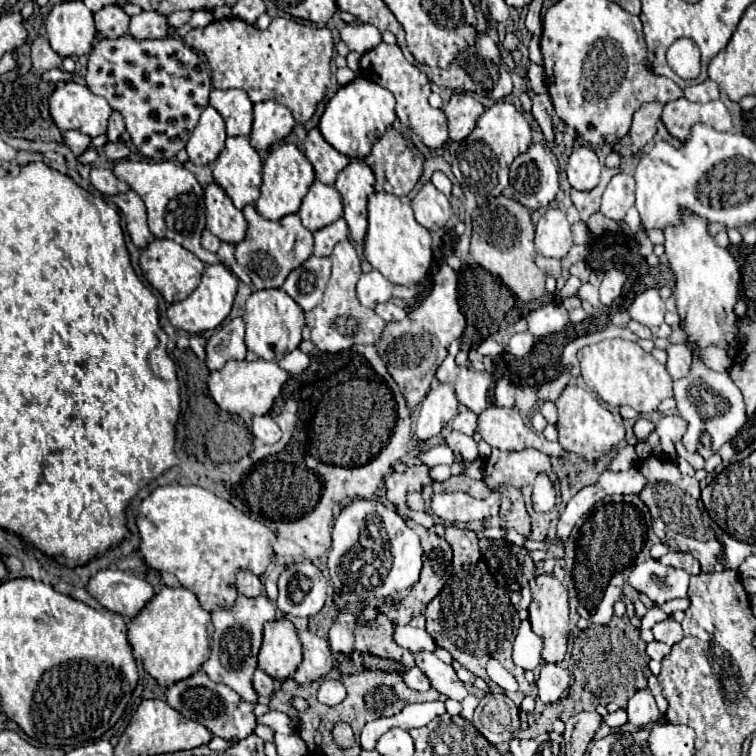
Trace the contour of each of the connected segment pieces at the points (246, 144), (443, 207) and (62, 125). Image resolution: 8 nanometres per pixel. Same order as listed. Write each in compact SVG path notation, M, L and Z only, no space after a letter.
M246 136L226 138L224 150L212 164L212 176L238 210L260 196L262 160Z
M432 182L424 184L422 190L414 196L412 208L416 222L428 230L442 228L452 216L452 206L448 198Z
M76 82L58 84L48 102L50 116L60 130L80 130L92 138L106 132L112 108L86 86Z

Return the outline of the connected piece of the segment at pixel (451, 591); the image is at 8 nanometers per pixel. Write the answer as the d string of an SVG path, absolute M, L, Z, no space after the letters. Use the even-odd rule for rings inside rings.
M448 526L446 528L446 542L454 550L452 566L454 572L442 592L428 604L426 610L426 632L434 638L436 646L448 650L454 660L458 660L466 670L470 670L474 676L480 676L488 682L490 692L502 692L486 674L486 662L488 658L496 658L508 672L514 674L518 680L518 692L514 694L516 706L526 696L536 698L536 684L530 684L524 678L524 670L512 662L512 644L516 638L516 630L520 626L520 618L516 608L510 602L510 596L498 596L496 594L496 580L488 572L480 548L478 548L478 536L474 530Z

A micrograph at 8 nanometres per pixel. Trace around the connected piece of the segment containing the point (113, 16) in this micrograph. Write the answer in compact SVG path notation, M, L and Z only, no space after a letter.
M110 4L94 14L94 22L98 32L104 38L120 38L126 34L126 28L130 24L130 16L116 4Z

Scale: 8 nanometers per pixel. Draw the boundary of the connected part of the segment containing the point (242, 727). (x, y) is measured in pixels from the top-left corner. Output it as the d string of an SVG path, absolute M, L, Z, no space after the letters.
M198 670L196 674L174 682L166 688L166 702L174 710L178 710L182 716L204 724L214 736L226 738L226 740L242 740L250 736L256 728L256 716L254 716L254 704L248 704L242 700L232 688L226 684L216 684L208 680L206 672Z

